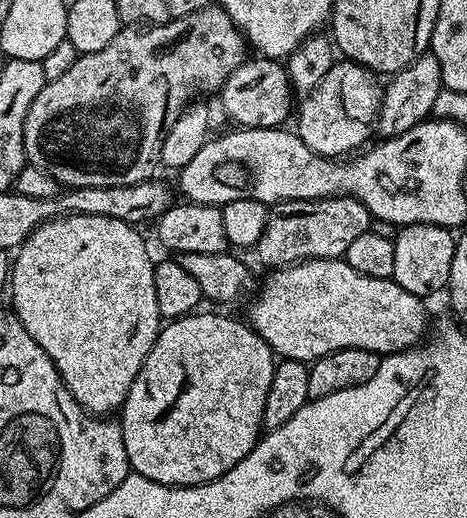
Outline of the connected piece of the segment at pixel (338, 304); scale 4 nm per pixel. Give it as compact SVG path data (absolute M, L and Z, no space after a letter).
M346 258L307 259L303 263L272 270L268 275L271 276L260 285L246 318L276 356L314 361L334 351L356 347L369 349L382 357L407 351L424 338L423 330L427 327L424 300L401 289L392 278L365 277L365 273L357 273L357 269L347 264Z

